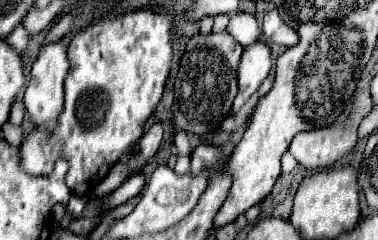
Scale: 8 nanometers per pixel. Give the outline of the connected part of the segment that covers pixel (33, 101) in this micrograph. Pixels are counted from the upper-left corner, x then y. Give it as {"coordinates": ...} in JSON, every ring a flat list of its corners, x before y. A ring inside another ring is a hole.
{"coordinates":[[65,39,53,41,39,51,33,63,33,69,31,69,31,81,23,95,25,109,35,125,55,125,55,119,59,111,63,109,63,81,67,77,67,71,69,71,69,59,67,59,67,41]]}

